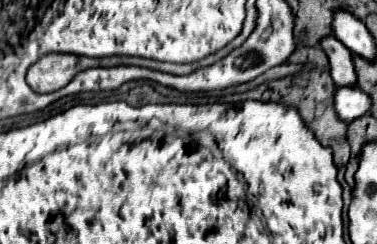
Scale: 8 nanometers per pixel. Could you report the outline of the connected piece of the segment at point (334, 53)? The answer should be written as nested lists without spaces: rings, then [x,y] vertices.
[[[335,36],[323,38],[321,48],[329,56],[333,82],[337,86],[357,86],[357,76],[353,70],[353,54]]]

